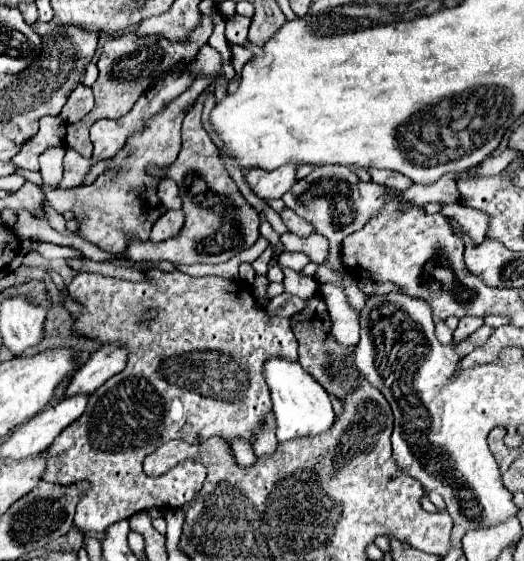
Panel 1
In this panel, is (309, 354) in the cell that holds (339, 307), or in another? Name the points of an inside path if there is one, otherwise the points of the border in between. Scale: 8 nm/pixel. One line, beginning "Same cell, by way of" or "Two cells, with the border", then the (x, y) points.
Two cells, with the border (320, 292), (324, 302), (327, 304), (330, 318), (333, 322), (333, 333), (338, 342), (346, 346), (356, 345)

